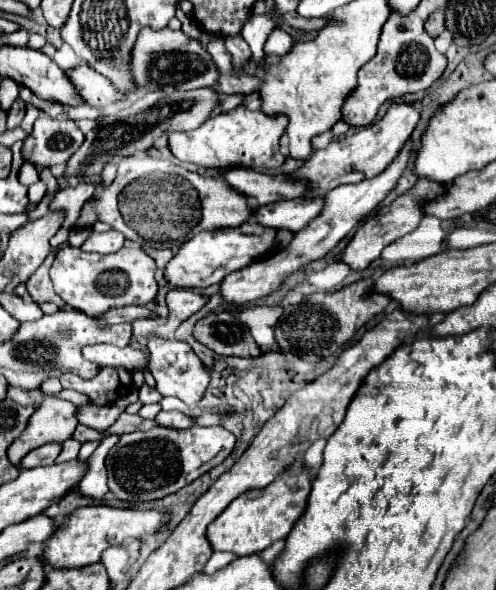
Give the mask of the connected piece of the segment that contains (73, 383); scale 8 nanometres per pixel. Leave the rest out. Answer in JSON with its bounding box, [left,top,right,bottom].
[61,366,131,406]

